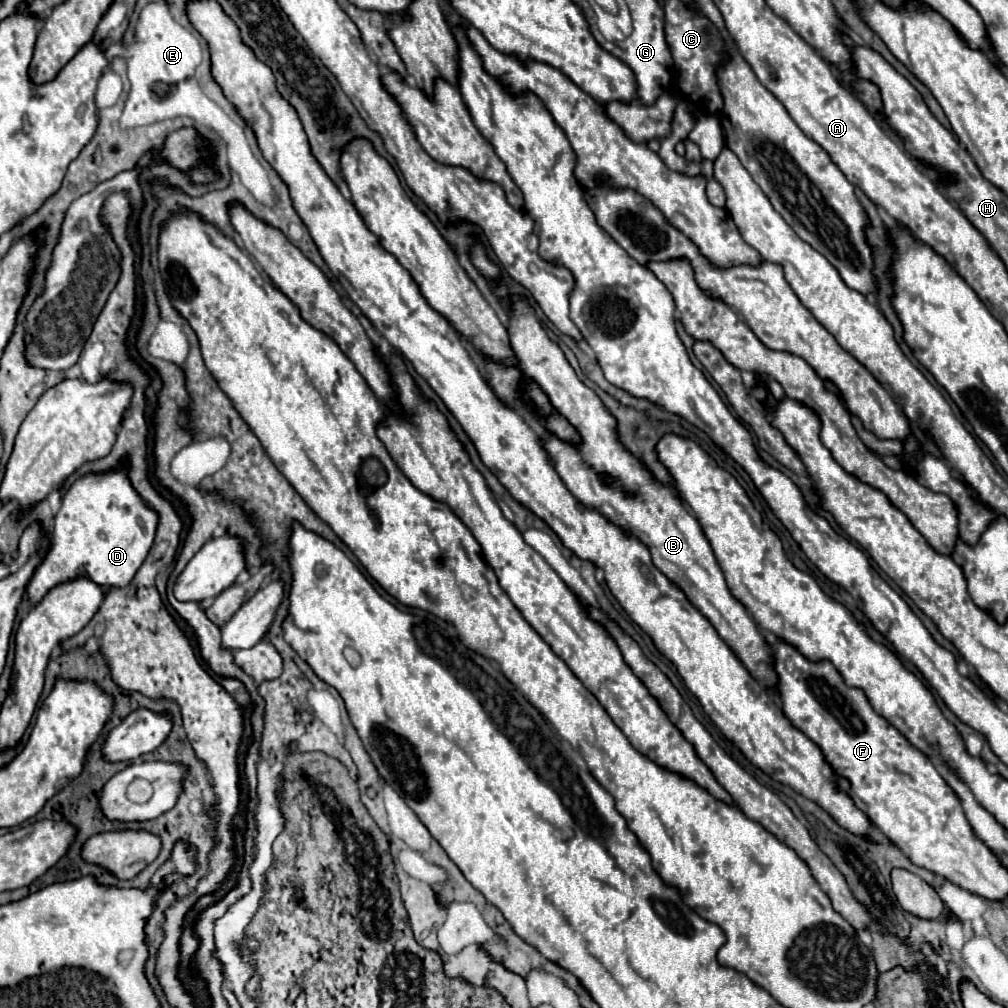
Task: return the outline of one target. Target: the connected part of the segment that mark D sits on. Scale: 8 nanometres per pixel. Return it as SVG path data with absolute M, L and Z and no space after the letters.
M119 466L117 470L111 470L105 474L87 474L79 478L63 496L61 508L55 514L55 526L51 532L49 550L43 562L35 568L25 590L25 598L29 600L31 606L35 606L57 584L71 582L85 574L89 580L93 580L101 588L125 588L135 576L137 568L143 564L153 544L155 528L157 528L157 514L151 508L147 508L147 504L141 500L141 496L137 496L137 492L133 492L125 466Z

